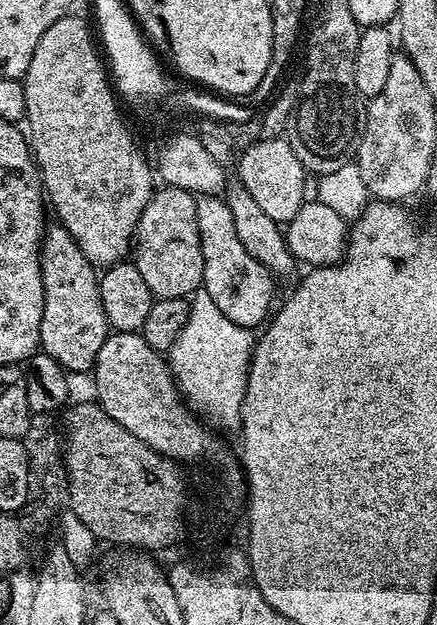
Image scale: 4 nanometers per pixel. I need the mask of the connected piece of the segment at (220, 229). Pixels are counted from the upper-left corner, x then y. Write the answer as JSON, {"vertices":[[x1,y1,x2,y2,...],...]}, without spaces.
{"vertices":[[200,194,195,204,197,229,201,233,203,250,202,290,207,291,209,297,213,297,217,309,221,309,221,313,225,313,229,321,248,329,254,328,254,323,262,324,268,318,267,306,271,303,276,280,262,265,253,261,249,253,245,253,241,240,237,238,237,228,233,226,233,213,229,213,226,198]]}

